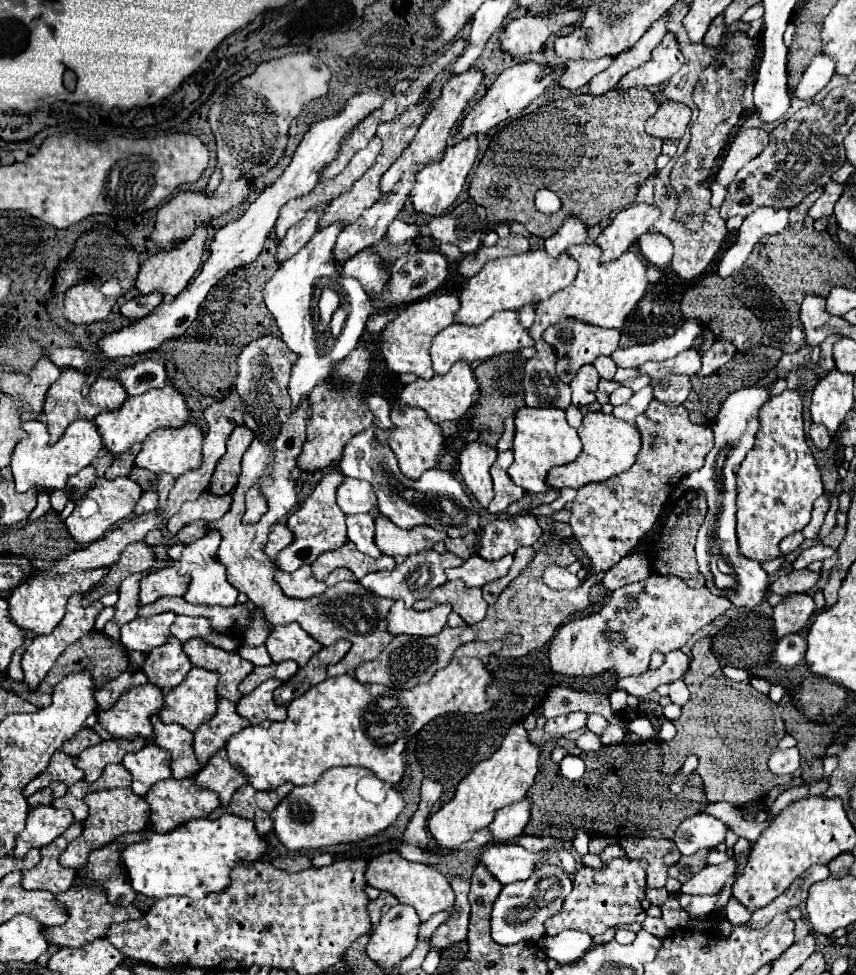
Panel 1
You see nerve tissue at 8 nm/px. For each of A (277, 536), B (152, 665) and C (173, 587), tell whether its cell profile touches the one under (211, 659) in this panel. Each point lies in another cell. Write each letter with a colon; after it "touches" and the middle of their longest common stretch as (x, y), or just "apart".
A: apart
B: touches (187, 656)
C: apart

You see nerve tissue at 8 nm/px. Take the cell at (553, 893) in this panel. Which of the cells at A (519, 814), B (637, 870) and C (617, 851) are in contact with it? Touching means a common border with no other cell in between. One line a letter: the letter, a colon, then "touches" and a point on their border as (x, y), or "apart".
A: apart
B: touches (562, 906)
C: apart

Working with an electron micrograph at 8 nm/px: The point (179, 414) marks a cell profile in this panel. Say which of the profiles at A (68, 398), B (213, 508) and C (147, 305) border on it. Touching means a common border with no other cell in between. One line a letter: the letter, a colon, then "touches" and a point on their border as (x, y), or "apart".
A: touches (111, 410)
B: apart
C: apart

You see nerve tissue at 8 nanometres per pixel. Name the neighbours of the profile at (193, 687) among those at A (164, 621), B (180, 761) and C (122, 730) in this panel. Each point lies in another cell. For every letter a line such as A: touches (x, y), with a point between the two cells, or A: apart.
A: apart
B: touches (174, 722)
C: touches (163, 702)

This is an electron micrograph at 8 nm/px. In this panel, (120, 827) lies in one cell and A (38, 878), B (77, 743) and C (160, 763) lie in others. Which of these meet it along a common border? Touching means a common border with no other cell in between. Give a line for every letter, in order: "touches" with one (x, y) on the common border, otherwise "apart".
A: touches (72, 840)
B: apart
C: touches (134, 791)

